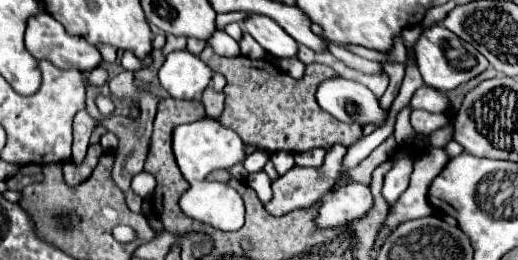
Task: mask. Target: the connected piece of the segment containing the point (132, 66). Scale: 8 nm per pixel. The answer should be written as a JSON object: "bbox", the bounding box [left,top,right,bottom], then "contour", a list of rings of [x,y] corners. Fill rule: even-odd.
{"bbox":[121,53,153,71],"contour":[[[125,53],[123,59],[121,59],[121,63],[123,63],[123,67],[125,67],[127,71],[141,71],[141,69],[145,69],[145,67],[151,67],[153,57],[147,55],[147,59],[139,59],[139,57],[135,57],[133,53]]]}

